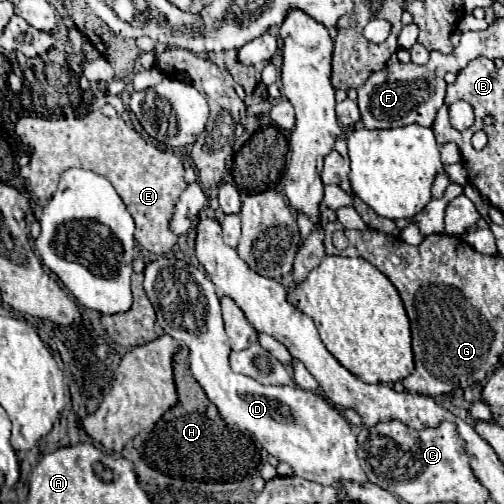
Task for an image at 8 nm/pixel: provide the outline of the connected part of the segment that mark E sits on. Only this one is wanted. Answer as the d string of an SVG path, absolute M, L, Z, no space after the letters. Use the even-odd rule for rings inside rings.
M100 95L94 105L92 111L86 117L72 117L72 119L42 119L42 117L22 117L16 123L16 135L20 137L22 143L26 143L28 147L32 147L32 155L30 155L30 165L20 169L20 175L26 179L28 189L40 199L40 201L48 201L48 197L52 197L52 193L56 191L60 173L64 173L66 169L72 167L80 167L80 169L88 169L94 171L102 177L106 177L112 187L116 189L116 193L120 195L120 199L124 201L128 213L132 215L134 223L136 223L136 231L134 231L134 239L142 245L142 249L156 253L156 255L164 255L168 253L178 237L170 231L168 223L174 211L174 203L178 201L180 193L186 189L186 181L184 181L184 165L180 161L178 155L174 155L172 151L162 151L156 145L144 141L132 127L128 127L122 119L120 113L124 111L124 103L118 95Z

